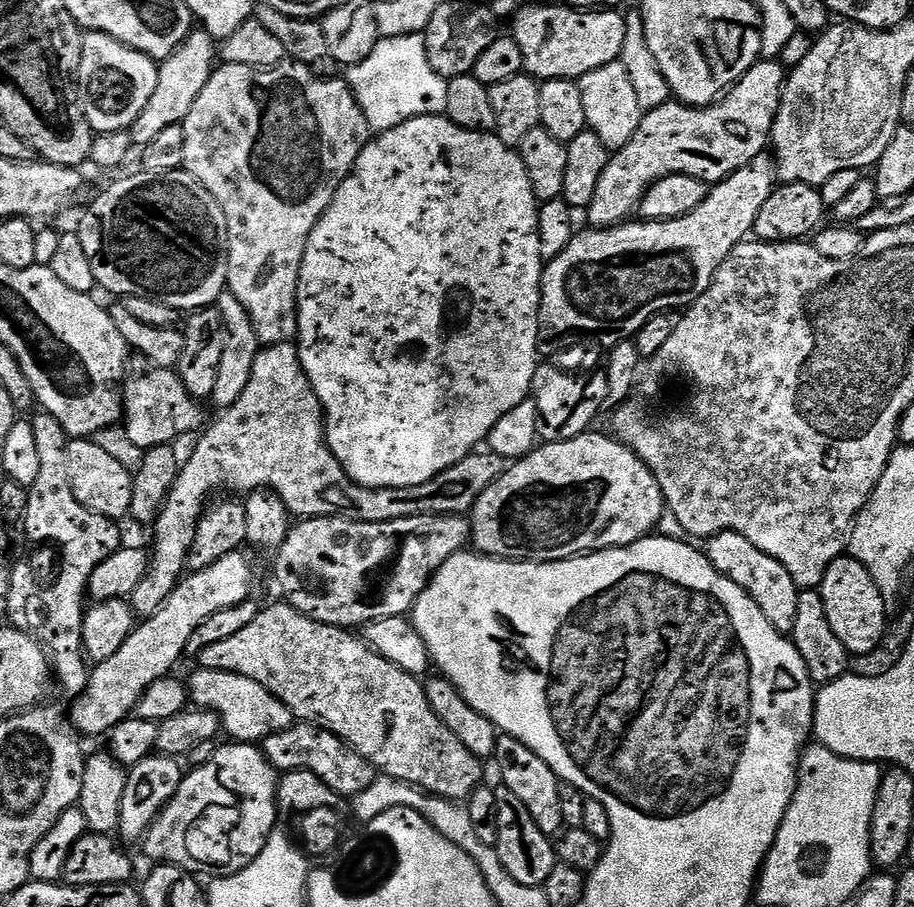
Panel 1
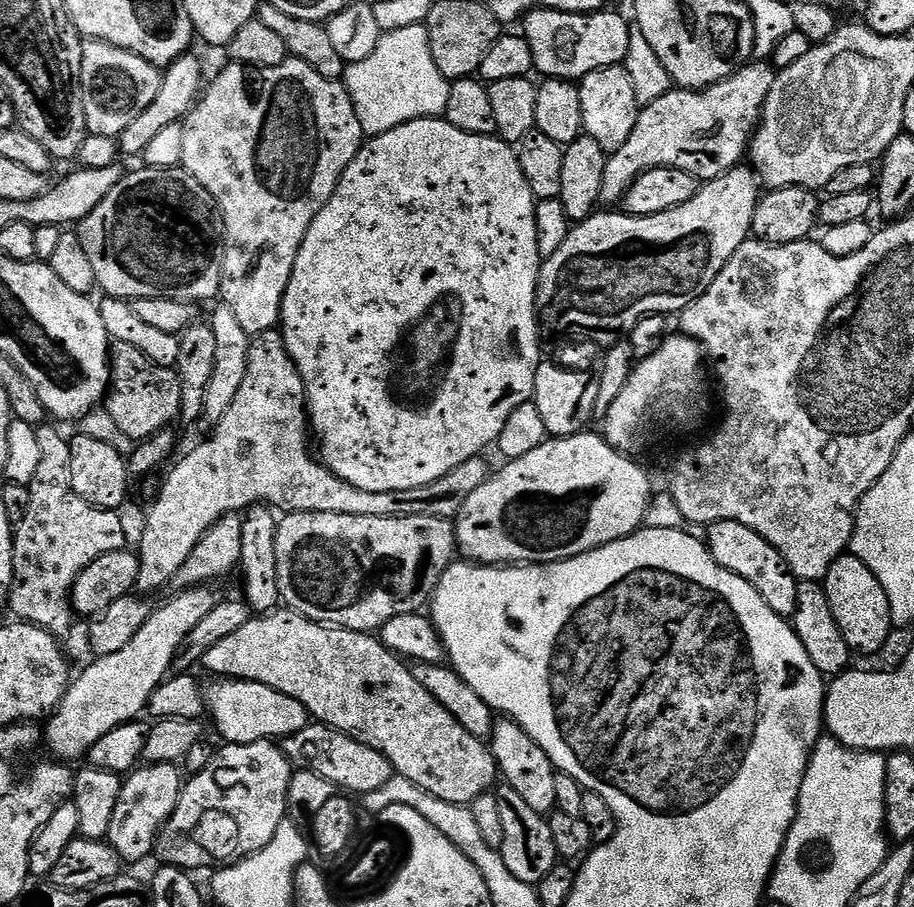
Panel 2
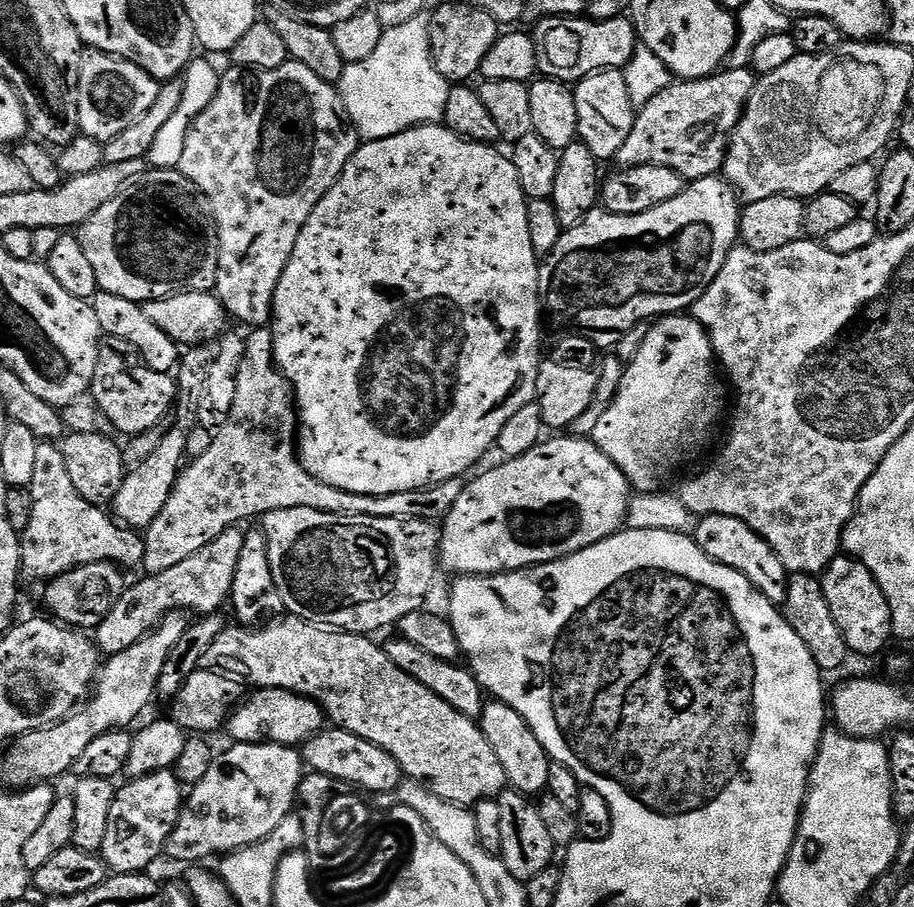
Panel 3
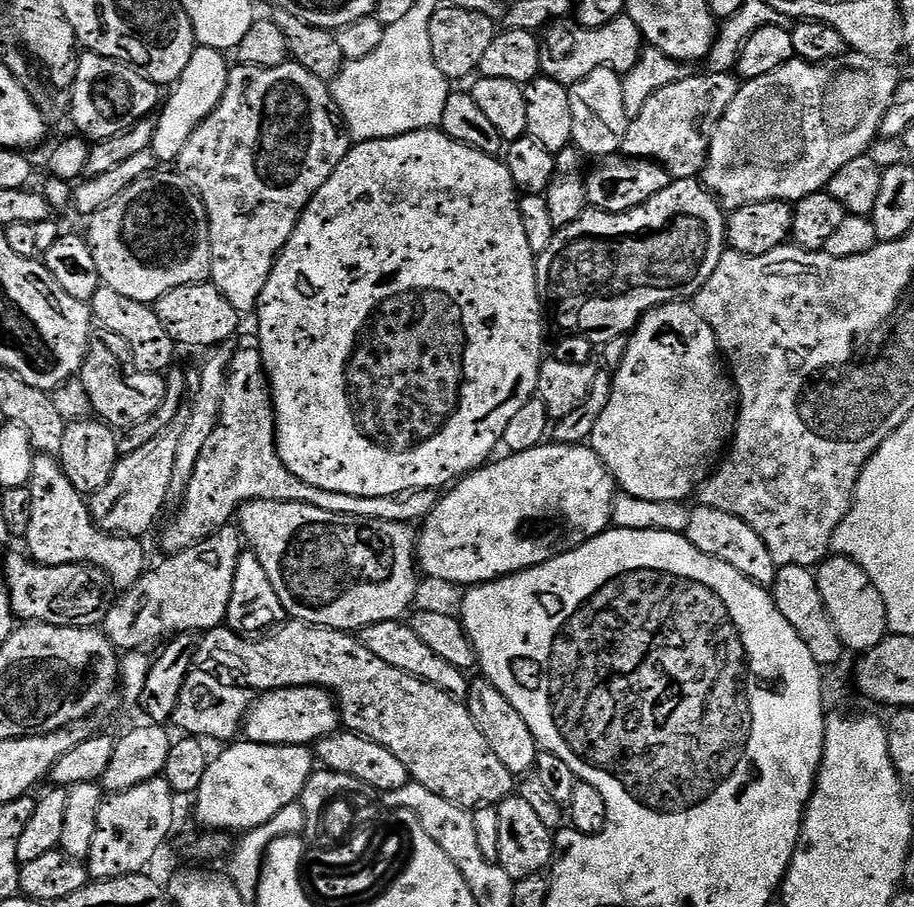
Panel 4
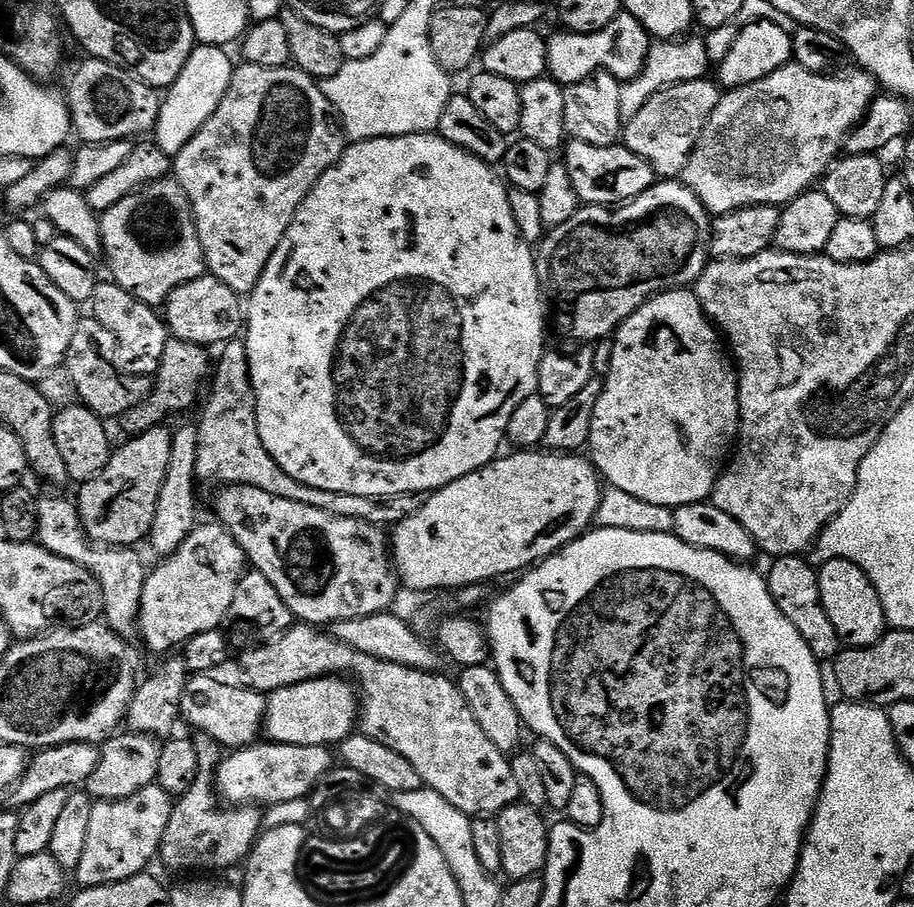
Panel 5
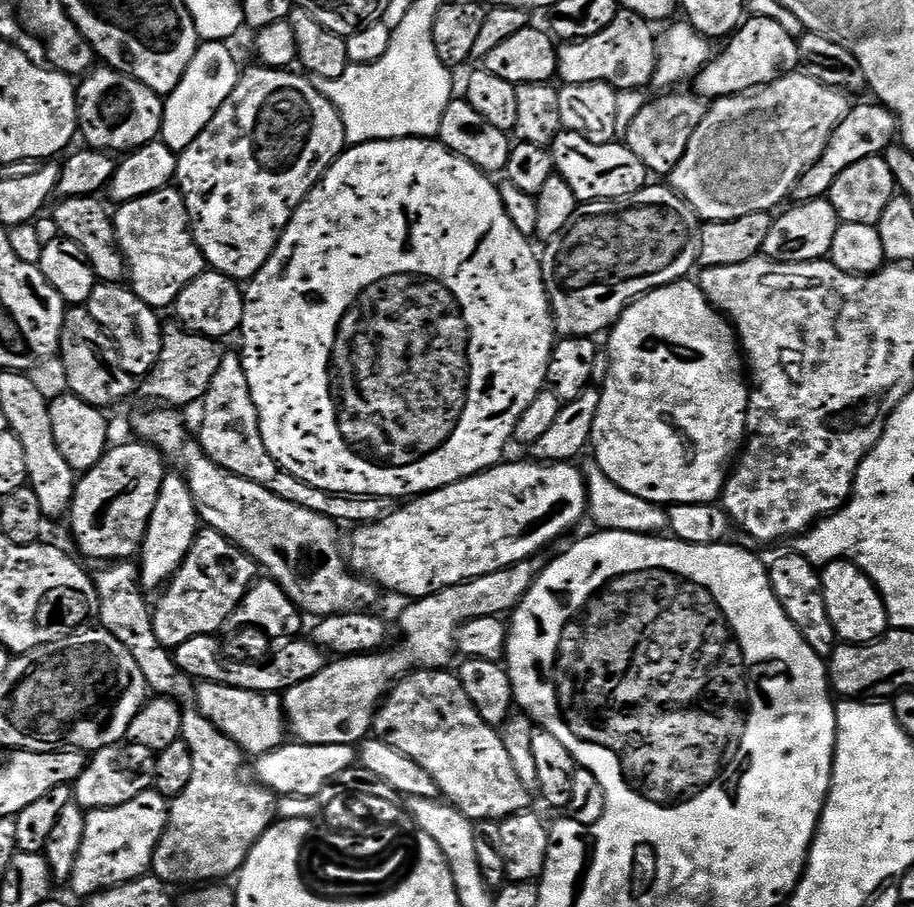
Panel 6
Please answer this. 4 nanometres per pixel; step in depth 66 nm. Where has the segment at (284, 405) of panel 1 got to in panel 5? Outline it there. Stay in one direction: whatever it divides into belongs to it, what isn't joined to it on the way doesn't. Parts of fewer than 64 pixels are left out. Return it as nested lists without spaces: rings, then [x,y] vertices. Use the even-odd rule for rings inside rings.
[[[240,338],[230,340],[223,345],[221,352],[224,353],[221,354],[220,360],[218,356],[215,361],[214,377],[210,382],[212,394],[204,406],[204,418],[201,424],[198,424],[196,475],[201,481],[213,480],[216,486],[229,484],[254,486],[258,490],[266,490],[266,494],[274,494],[278,498],[290,498],[294,502],[326,510],[335,516],[365,520],[368,524],[381,526],[395,526],[406,518],[418,514],[418,510],[425,502],[425,497],[419,492],[394,494],[390,498],[355,496],[338,494],[334,490],[308,488],[290,478],[290,474],[286,474],[286,470],[282,470],[282,466],[278,466],[274,458],[270,458],[259,434],[256,392],[252,389],[247,343]]]

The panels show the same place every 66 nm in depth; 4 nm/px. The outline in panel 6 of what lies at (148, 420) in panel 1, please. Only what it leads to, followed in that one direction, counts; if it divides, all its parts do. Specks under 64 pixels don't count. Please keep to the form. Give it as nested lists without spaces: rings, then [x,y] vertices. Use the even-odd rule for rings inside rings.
[[[72,306],[65,311],[58,357],[65,364],[68,392],[98,409],[108,410],[111,404],[120,404],[127,396],[138,392],[137,377],[122,370],[114,342],[108,337],[106,330],[102,330],[102,326],[94,322],[87,307]]]

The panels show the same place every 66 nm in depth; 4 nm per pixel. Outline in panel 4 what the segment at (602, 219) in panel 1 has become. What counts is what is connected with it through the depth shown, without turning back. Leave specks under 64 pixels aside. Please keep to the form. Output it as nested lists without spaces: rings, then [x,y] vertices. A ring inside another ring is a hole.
[[[701,72],[663,87],[629,121],[621,153],[631,159],[661,163],[673,179],[697,177],[704,169],[714,130],[737,97],[740,85],[733,73]]]

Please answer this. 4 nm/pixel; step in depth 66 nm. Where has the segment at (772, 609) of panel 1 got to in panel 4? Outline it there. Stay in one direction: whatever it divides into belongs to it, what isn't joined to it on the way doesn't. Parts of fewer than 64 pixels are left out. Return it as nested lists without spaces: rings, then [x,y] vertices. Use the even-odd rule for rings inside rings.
[[[700,504],[689,511],[689,526],[686,531],[688,541],[702,554],[710,558],[718,558],[718,562],[726,562],[726,566],[734,566],[738,574],[750,578],[761,588],[771,589],[776,581],[777,566],[774,558],[770,558],[770,550],[766,550],[766,542],[742,522],[734,514],[726,514],[726,510],[714,510],[710,506]]]

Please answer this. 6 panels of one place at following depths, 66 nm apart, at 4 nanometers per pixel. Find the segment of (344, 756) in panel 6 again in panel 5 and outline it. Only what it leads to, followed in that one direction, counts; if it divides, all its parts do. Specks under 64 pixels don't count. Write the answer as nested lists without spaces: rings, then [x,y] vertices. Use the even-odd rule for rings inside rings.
[[[257,742],[233,751],[220,761],[214,783],[221,801],[232,806],[271,806],[278,802],[304,800],[328,772],[334,762],[327,747],[294,746],[275,742]]]

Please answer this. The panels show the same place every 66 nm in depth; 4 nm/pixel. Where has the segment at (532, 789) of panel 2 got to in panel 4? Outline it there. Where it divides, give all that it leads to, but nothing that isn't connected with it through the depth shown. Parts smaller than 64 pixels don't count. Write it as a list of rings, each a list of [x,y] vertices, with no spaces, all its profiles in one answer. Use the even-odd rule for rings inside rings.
[[[477,678],[468,685],[466,703],[470,718],[474,718],[474,726],[478,726],[482,738],[486,738],[486,746],[490,746],[498,762],[502,762],[502,766],[506,766],[514,778],[529,775],[536,766],[538,745],[530,726],[526,726],[526,718],[522,718],[522,714],[510,706],[510,698],[506,698],[506,694],[502,694],[494,682]]]

